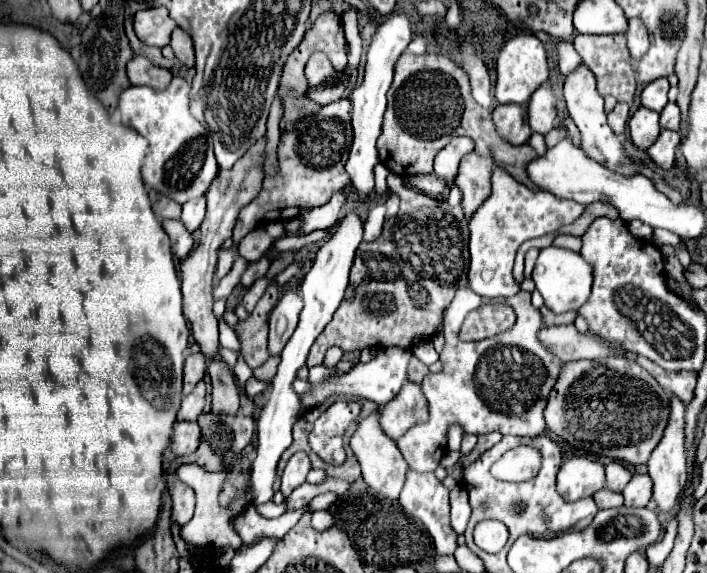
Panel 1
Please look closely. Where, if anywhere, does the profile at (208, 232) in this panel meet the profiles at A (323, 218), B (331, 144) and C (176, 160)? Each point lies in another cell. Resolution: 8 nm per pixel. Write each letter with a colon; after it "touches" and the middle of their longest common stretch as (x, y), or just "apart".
A: apart
B: touches (246, 205)
C: touches (211, 182)

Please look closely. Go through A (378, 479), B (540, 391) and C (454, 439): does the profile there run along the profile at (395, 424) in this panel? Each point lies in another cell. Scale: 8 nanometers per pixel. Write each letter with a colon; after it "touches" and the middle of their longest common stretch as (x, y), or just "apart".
A: touches (383, 430)
B: touches (428, 412)
C: apart

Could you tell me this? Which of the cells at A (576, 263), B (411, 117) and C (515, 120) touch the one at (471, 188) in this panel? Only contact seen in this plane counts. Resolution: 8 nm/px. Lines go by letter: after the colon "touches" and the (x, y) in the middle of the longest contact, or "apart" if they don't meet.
A: apart
B: touches (485, 155)
C: apart

